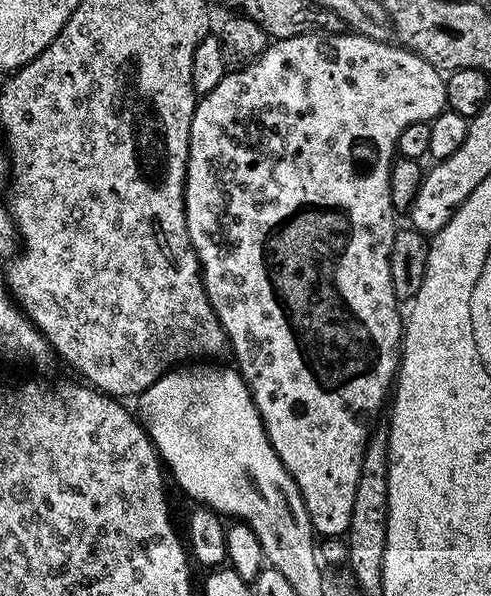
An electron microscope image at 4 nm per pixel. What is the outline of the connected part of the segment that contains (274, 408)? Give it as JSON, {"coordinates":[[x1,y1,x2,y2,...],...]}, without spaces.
{"coordinates":[[311,32,271,41,251,66,227,72,220,84,212,88,212,92,197,99,194,108,184,196,188,236,202,269,202,283,208,300,224,328,229,349,232,354,234,350,234,358,238,361,236,369,246,382,266,424,266,435,276,456,280,456,284,468,288,468,299,486,315,535,318,536,336,538,346,533,352,520,360,460,376,422,374,417,381,412,385,402,387,405,400,365,404,314,398,311,400,303,393,294,392,275,389,272,389,254,396,231,396,211,390,199,390,167,396,157,398,137,404,128,408,128,408,124,429,123,445,109,446,79,443,71,401,45,389,41,377,42,353,32]]}

